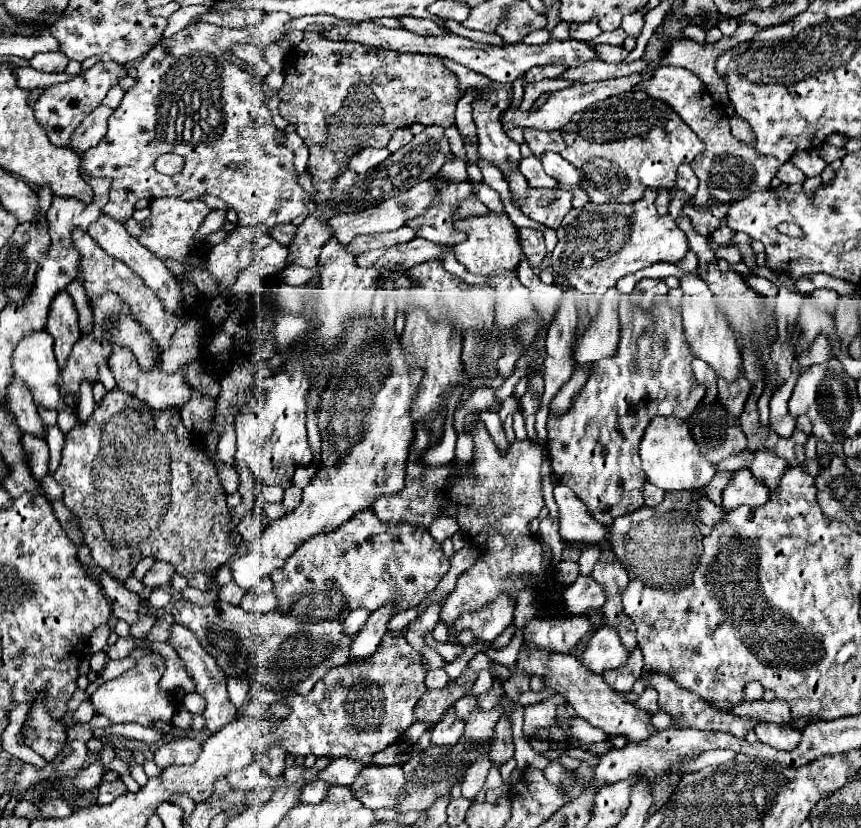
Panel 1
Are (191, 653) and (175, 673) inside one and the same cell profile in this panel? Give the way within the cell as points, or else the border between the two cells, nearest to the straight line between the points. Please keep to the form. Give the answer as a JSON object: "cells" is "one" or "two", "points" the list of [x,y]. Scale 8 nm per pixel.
{"cells":"two","points":[[167,641],[183,659],[186,671],[188,671],[190,677],[194,679],[194,683],[196,683],[196,691]]}

